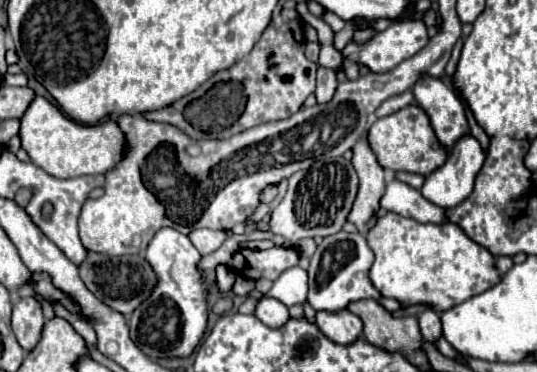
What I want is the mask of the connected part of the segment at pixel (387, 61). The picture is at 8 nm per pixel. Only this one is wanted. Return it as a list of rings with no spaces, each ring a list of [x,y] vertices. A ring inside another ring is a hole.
[[[412,19],[412,21],[398,21],[398,23],[390,25],[386,31],[376,33],[376,37],[372,37],[364,45],[358,45],[358,43],[350,41],[346,45],[346,49],[342,51],[342,55],[346,59],[354,61],[354,63],[370,67],[370,71],[374,71],[374,73],[384,73],[386,69],[394,69],[394,65],[398,65],[404,59],[410,59],[412,55],[416,55],[428,41],[430,41],[430,37],[428,37],[424,21],[420,21],[420,19],[418,21],[416,19]]]

